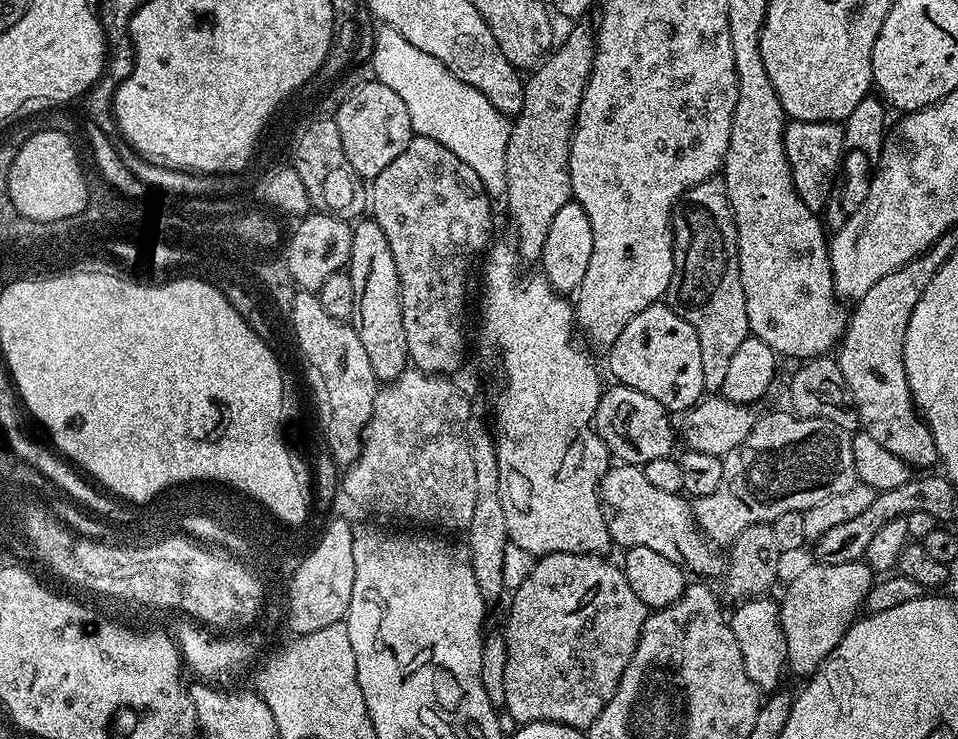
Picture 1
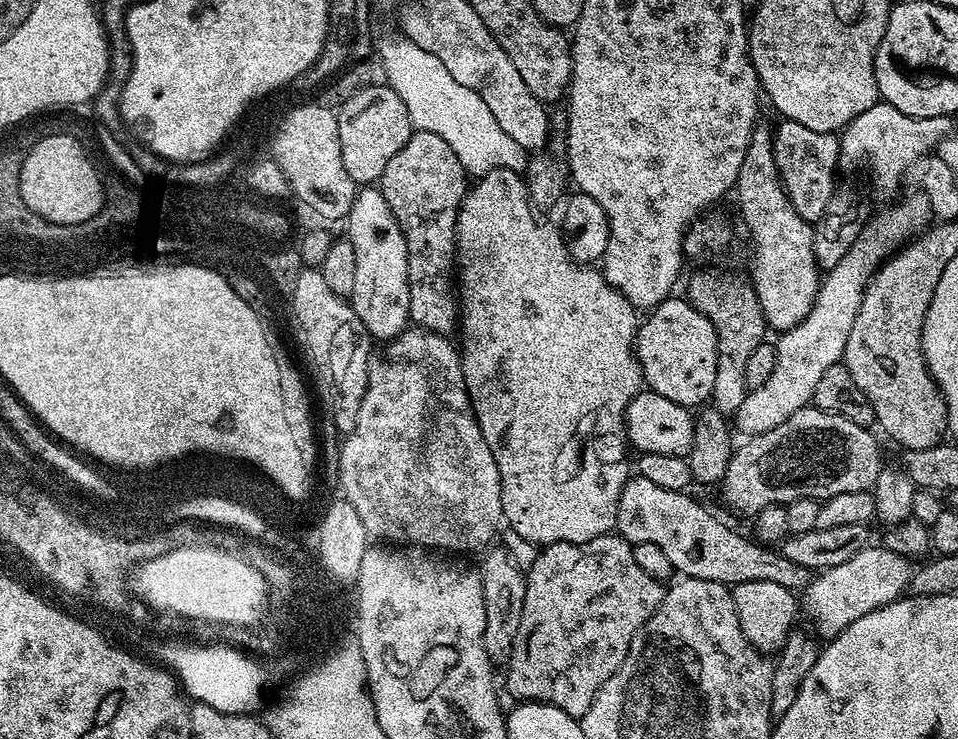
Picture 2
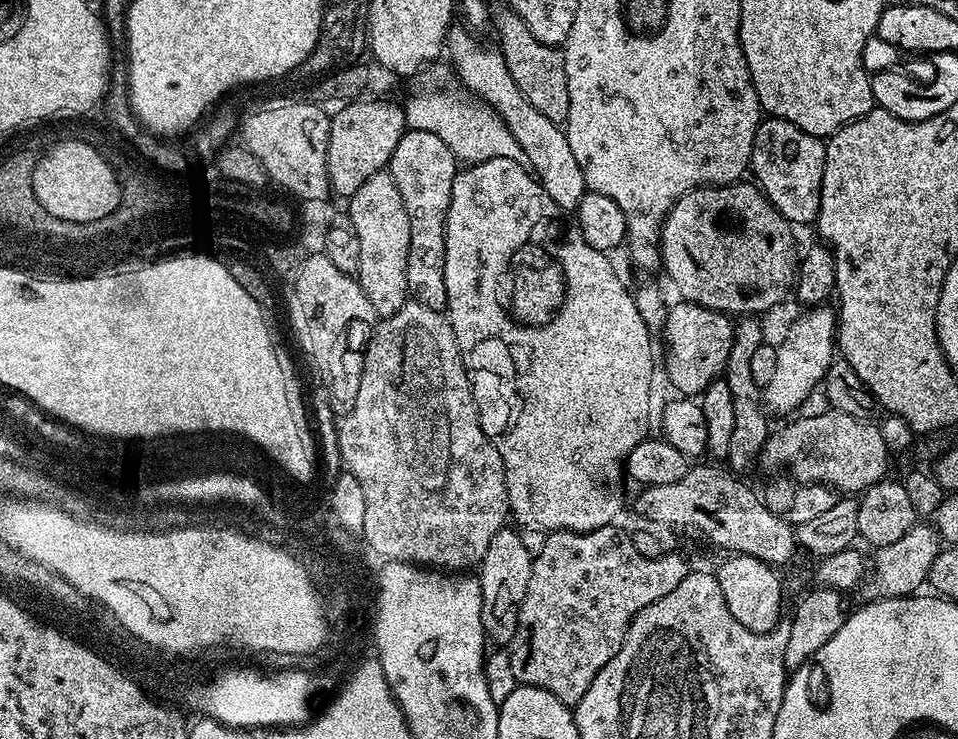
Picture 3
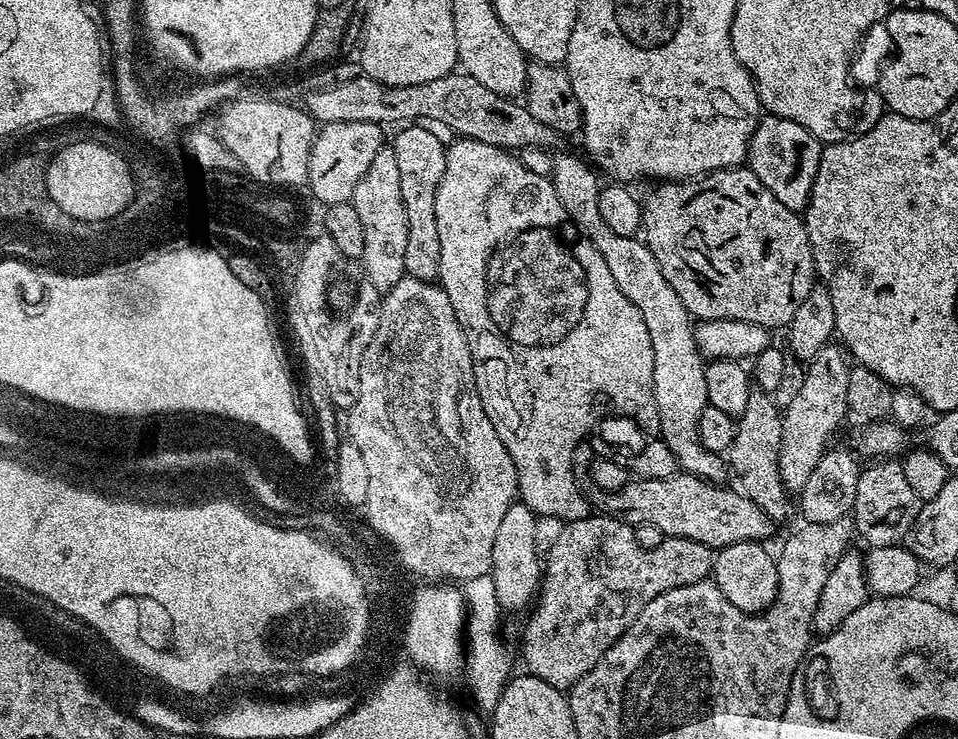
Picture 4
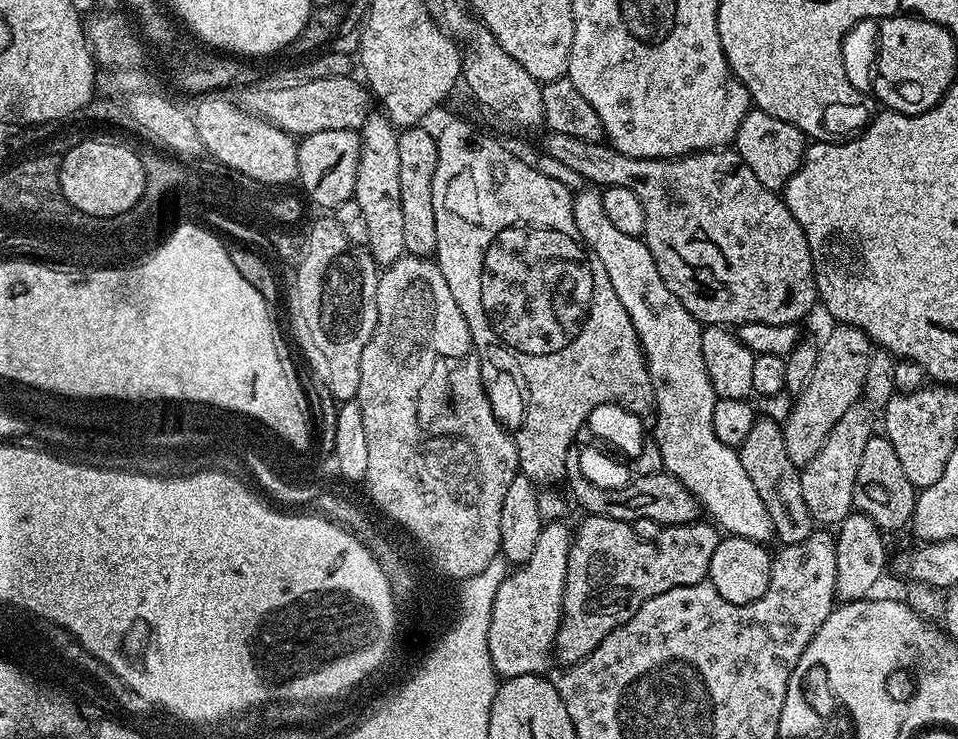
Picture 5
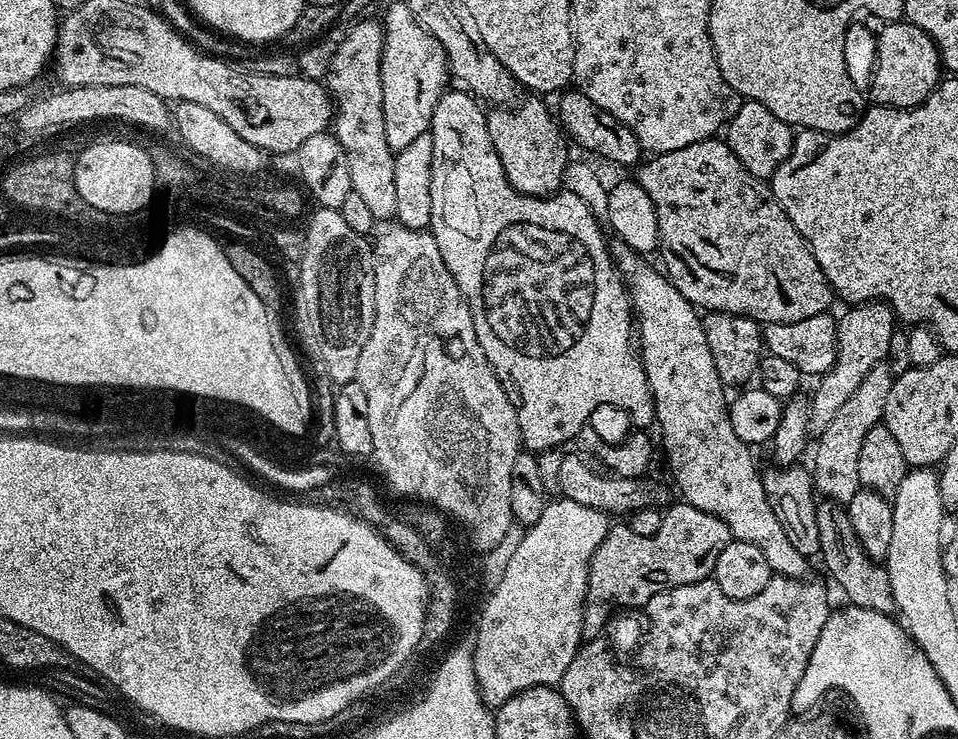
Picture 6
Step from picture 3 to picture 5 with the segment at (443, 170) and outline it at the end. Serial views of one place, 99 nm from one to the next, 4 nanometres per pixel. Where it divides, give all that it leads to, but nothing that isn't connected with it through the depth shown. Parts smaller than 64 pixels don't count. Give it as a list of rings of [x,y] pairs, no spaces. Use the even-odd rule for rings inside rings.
[[[424,126],[405,128],[398,135],[398,183],[402,189],[402,235],[404,237],[404,251],[410,256],[431,257],[438,242],[438,229],[434,227],[434,170],[438,166],[438,146],[436,136],[428,133]]]

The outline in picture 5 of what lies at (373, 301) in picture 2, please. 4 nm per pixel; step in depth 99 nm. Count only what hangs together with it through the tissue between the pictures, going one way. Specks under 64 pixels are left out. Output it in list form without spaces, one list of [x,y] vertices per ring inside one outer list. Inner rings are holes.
[[[372,114],[358,131],[360,161],[354,198],[358,206],[362,206],[362,215],[366,217],[366,226],[370,229],[366,251],[377,265],[387,266],[399,256],[405,255],[402,235],[402,189],[398,183],[398,129],[388,121],[387,116]]]

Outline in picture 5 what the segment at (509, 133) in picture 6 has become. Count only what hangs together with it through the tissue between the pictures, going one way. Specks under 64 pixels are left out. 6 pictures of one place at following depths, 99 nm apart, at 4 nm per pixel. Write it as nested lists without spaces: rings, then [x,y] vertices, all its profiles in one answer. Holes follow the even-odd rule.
[[[480,26],[477,29],[467,37],[468,49],[465,47],[462,52],[463,87],[468,87],[473,98],[482,107],[489,108],[502,123],[524,132],[539,129],[544,123],[541,81],[530,78],[527,70],[522,70],[520,63],[514,62],[514,58],[498,46],[498,38],[494,38],[487,28]]]

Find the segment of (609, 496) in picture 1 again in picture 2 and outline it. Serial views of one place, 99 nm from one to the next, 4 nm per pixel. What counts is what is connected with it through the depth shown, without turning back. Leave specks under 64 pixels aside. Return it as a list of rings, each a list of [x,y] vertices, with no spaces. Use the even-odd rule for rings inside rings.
[[[633,475],[625,482],[620,495],[616,511],[615,531],[631,545],[640,543],[657,545],[666,554],[673,569],[677,573],[680,572],[679,575],[684,578],[693,576],[729,586],[735,586],[742,582],[778,582],[778,586],[786,586],[793,590],[807,588],[810,579],[809,568],[798,566],[798,562],[790,562],[790,558],[786,558],[783,551],[763,546],[752,538],[747,540],[742,533],[727,528],[714,513],[707,512],[694,497],[688,495],[687,491],[662,490],[662,486],[657,486],[655,482]]]

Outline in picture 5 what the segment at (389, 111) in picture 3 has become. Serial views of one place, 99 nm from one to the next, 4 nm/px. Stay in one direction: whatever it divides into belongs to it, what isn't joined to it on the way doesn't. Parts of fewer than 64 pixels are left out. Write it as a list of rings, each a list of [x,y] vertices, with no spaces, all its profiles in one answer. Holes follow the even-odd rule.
[[[318,130],[318,134],[310,134],[299,141],[296,153],[298,184],[318,207],[324,208],[320,210],[335,210],[340,203],[355,197],[360,161],[359,131]]]

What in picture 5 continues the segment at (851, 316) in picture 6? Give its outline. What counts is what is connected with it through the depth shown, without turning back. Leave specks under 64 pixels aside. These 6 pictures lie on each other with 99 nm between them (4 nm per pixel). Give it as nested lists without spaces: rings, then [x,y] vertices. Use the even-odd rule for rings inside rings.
[[[837,323],[836,329],[828,335],[825,340],[819,341],[820,353],[818,354],[818,366],[814,366],[814,375],[810,377],[810,382],[806,390],[795,397],[796,405],[788,412],[788,417],[783,417],[782,427],[786,438],[786,454],[790,454],[790,462],[798,466],[803,466],[822,450],[822,446],[828,441],[830,430],[861,399],[866,382],[866,370],[870,370],[870,358],[874,351],[872,339],[862,330],[852,328],[848,324]]]

